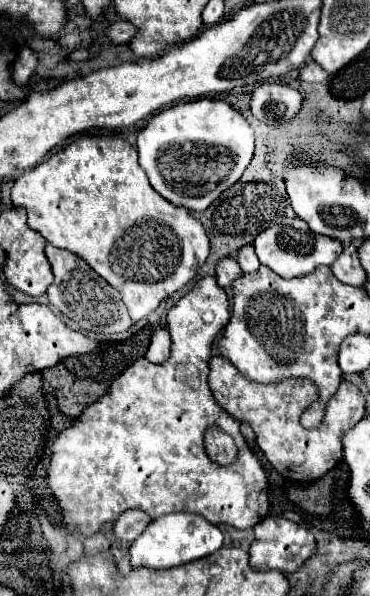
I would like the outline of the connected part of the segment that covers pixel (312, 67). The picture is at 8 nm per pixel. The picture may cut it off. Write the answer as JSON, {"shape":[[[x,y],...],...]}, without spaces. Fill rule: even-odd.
{"shape":[[[309,60],[303,68],[301,68],[301,80],[305,82],[327,82],[329,80],[329,72],[325,72],[317,62]]]}

